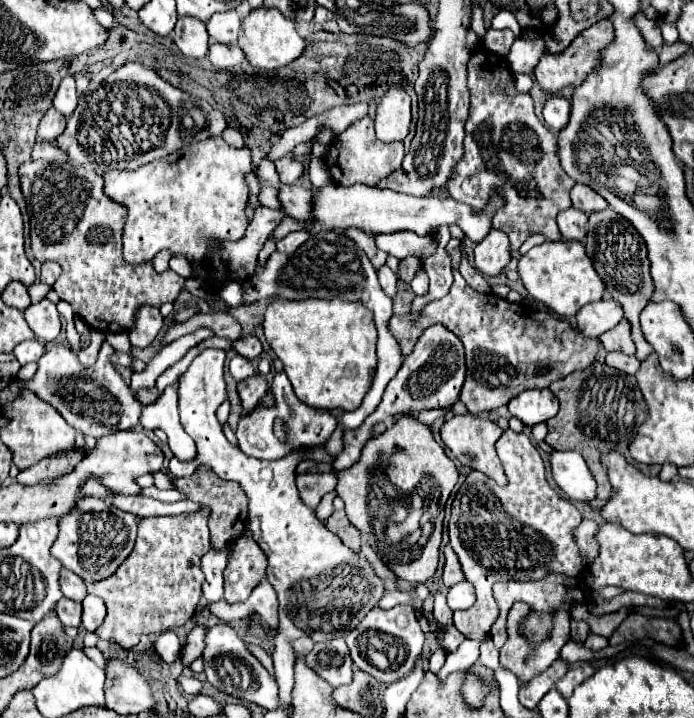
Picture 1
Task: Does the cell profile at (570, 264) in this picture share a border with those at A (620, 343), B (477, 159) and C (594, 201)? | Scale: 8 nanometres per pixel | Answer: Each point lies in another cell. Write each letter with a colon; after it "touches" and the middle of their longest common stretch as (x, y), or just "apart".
A: apart
B: touches (553, 240)
C: apart

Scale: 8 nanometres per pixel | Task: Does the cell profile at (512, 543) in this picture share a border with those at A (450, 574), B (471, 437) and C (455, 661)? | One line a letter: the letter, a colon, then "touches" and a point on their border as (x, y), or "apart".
A: touches (458, 560)
B: touches (502, 466)
C: touches (474, 639)

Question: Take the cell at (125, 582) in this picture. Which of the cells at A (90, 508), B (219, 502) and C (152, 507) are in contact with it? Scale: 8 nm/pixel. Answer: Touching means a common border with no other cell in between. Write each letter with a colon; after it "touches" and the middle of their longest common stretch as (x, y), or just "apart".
A: touches (123, 560)
B: touches (208, 525)
C: touches (172, 515)

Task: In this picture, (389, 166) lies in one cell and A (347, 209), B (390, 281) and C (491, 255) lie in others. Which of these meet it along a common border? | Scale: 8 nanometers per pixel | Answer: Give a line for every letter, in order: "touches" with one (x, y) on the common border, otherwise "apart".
A: touches (354, 183)
B: apart
C: apart

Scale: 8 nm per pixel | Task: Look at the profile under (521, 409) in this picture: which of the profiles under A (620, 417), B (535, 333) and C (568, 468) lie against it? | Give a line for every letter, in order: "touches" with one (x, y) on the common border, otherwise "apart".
A: touches (558, 402)
B: touches (525, 390)
C: apart

